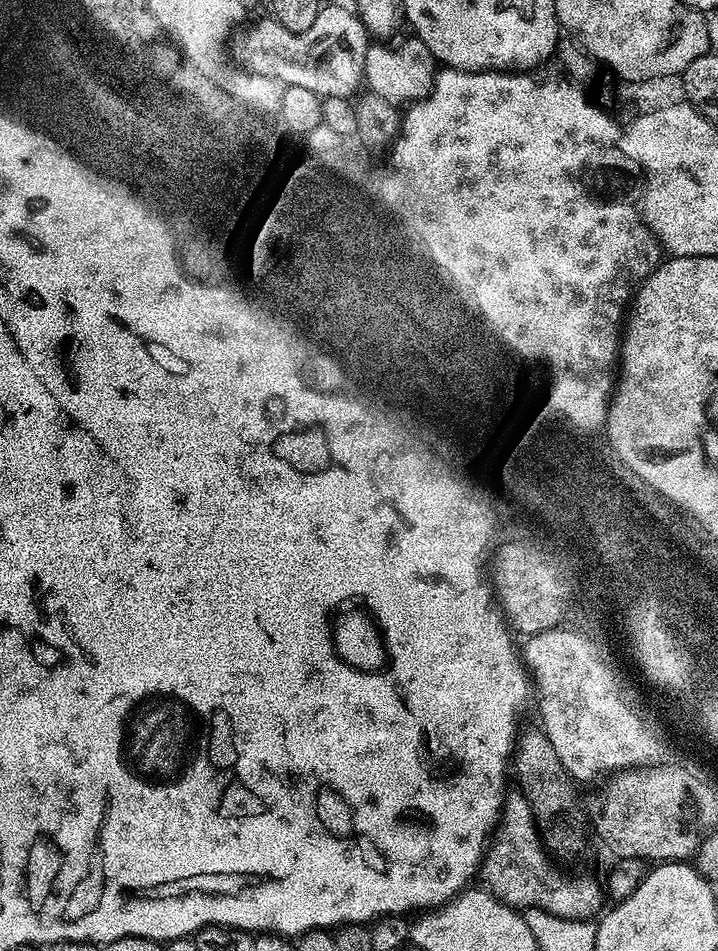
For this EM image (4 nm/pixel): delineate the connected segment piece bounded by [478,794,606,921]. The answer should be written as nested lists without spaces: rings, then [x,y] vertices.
[[[523,794],[515,795],[505,795],[502,819],[495,829],[494,839],[487,845],[483,860],[480,861],[480,884],[489,895],[512,909],[540,908],[563,920],[591,921],[605,907],[606,892],[601,881],[599,884],[587,875],[583,880],[570,881],[555,863],[552,865],[552,860],[544,849],[542,832],[532,817],[528,799]]]

